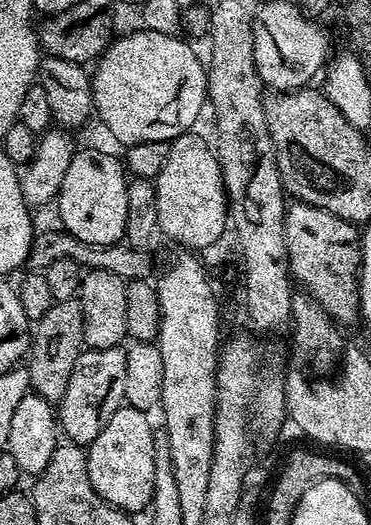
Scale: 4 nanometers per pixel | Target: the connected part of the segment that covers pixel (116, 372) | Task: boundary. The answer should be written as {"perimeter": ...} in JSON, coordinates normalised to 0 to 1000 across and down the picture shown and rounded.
{"perimeter":[[[326,659],[221,665],[213,686],[202,686],[202,701],[191,701],[191,724],[181,724],[175,749],[159,758],[159,811],[189,844],[229,853],[278,823],[278,808],[288,808],[337,766],[340,724],[342,678]]]}

